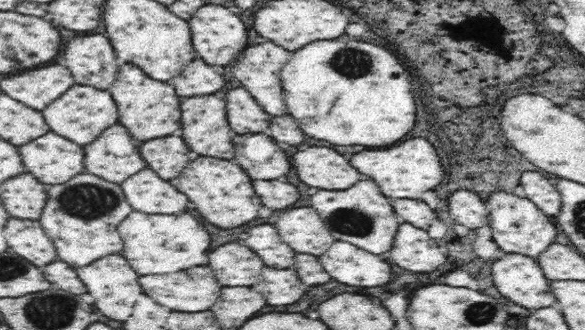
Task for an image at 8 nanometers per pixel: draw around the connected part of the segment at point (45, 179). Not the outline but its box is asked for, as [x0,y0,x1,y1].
[20,132,86,184]

